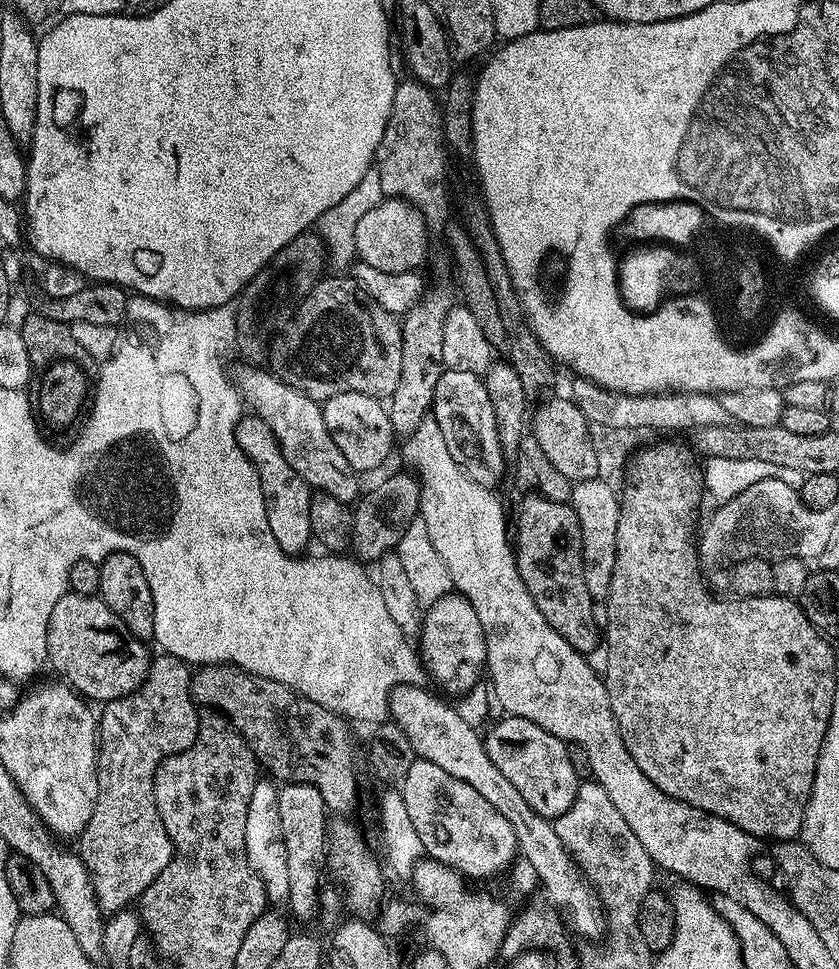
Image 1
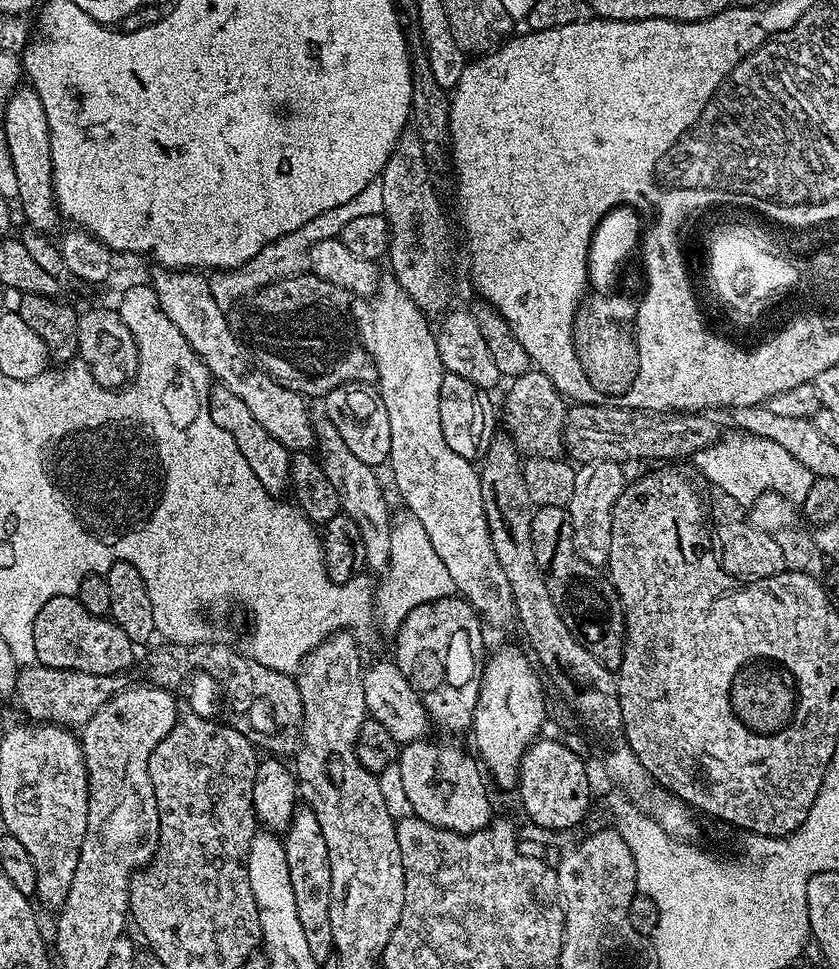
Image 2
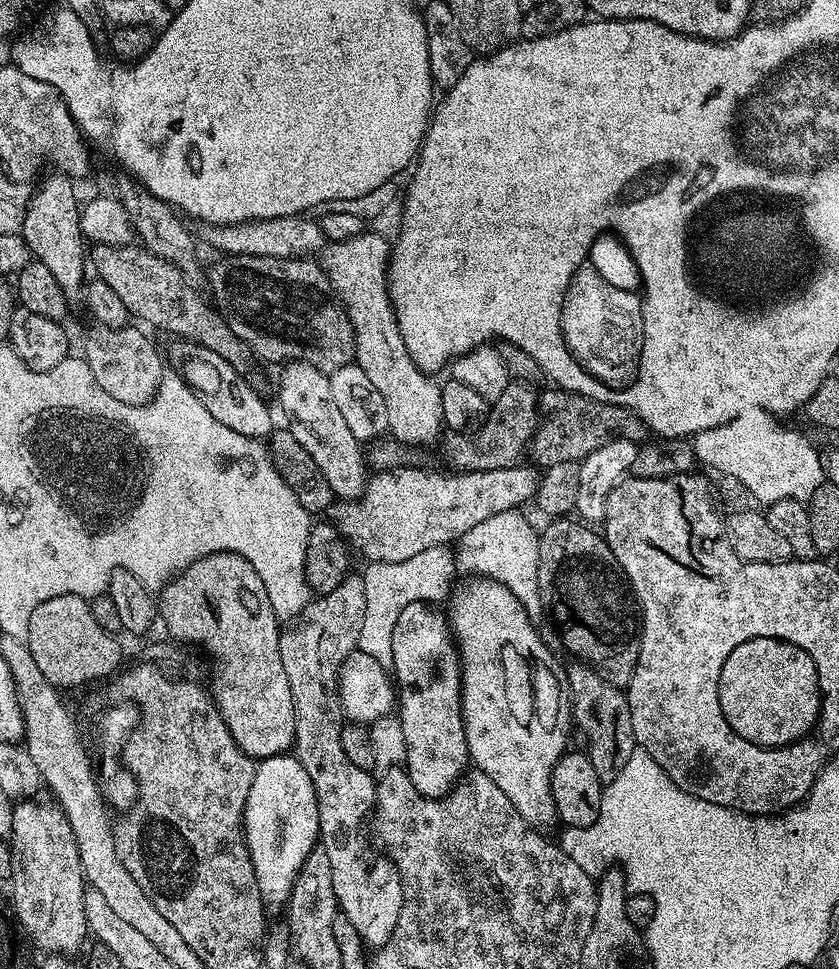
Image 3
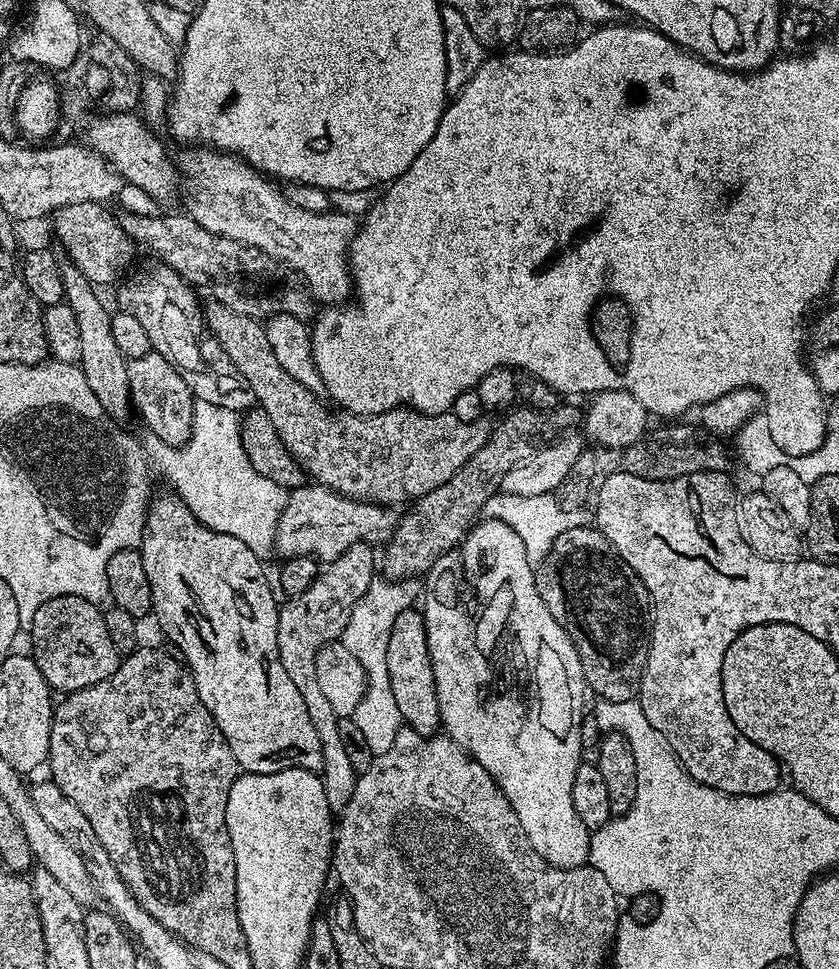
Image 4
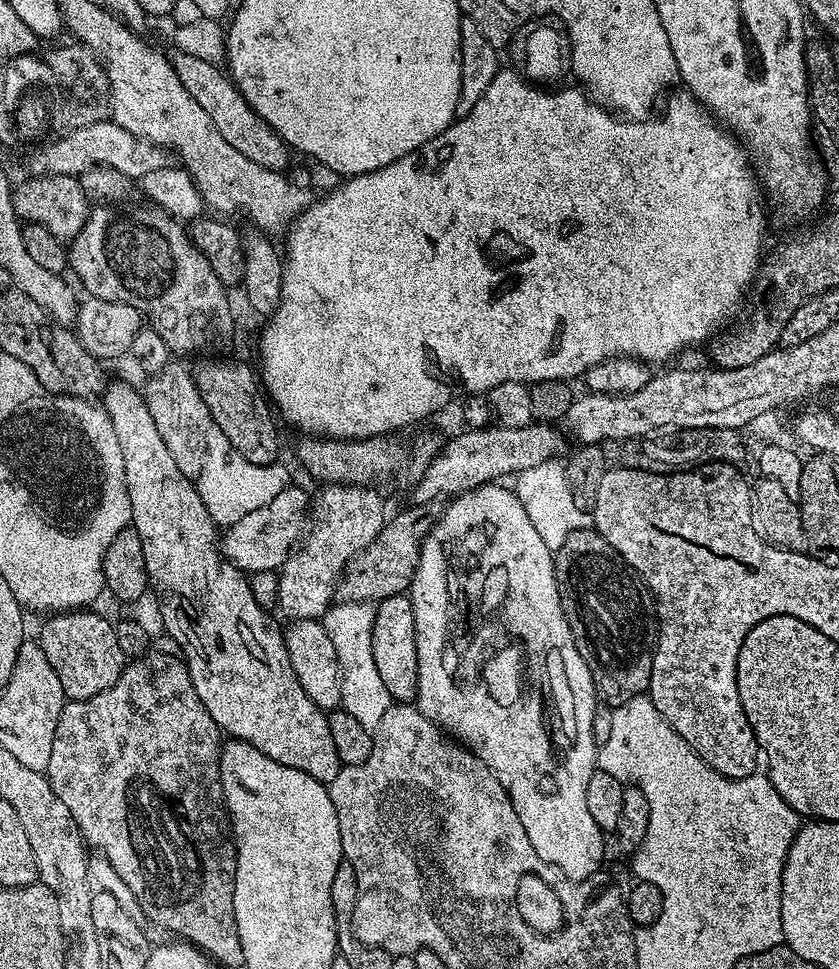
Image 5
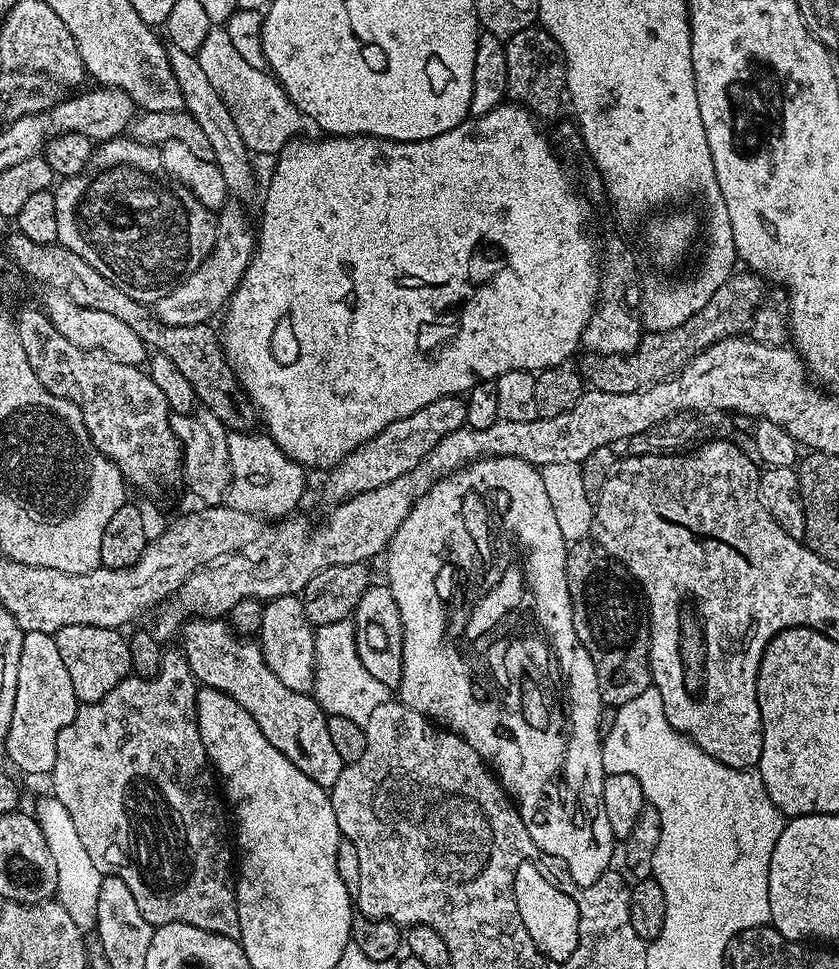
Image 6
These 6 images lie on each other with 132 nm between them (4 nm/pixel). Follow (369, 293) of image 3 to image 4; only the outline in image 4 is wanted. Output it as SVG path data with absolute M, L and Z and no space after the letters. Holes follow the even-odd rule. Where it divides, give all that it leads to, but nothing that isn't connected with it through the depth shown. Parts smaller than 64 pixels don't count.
M200 146L193 148L196 149L193 152L182 153L180 162L178 160L179 175L185 181L188 179L188 188L192 191L187 211L193 220L214 234L249 244L282 261L300 274L313 297L321 305L340 306L347 301L344 300L347 296L349 299L353 295L354 285L348 267L348 248L358 231L357 217L335 210L327 212L302 210L302 206L294 206L294 202L285 198L283 191L271 179L248 167L245 161L235 155L225 154L219 150L205 150Z

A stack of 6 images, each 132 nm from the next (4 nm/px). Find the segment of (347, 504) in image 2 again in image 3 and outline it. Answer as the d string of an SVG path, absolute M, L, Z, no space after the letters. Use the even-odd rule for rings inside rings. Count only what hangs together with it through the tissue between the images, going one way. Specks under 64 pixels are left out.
M289 361L279 372L278 400L283 410L300 424L296 433L302 446L309 451L310 458L314 458L318 470L322 470L326 482L330 482L333 497L341 501L356 499L370 479L370 468L365 453L362 454L361 441L350 433L349 422L334 400L331 377L300 361Z

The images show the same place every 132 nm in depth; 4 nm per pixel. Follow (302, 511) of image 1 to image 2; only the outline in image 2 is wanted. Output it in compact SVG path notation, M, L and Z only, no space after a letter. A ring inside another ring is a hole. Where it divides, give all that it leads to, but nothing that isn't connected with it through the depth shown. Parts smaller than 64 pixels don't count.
M217 383L209 391L208 409L210 418L214 418L216 425L228 436L234 438L238 450L242 450L242 458L246 458L246 462L250 462L250 468L254 470L254 474L262 482L264 489L273 494L287 493L290 488L288 471L292 461L289 449L284 448L282 442L278 442L270 434L266 434L266 430L262 430L262 426L256 421L254 414L250 414L246 402L242 402L242 398L238 398L238 394L234 394L234 390Z

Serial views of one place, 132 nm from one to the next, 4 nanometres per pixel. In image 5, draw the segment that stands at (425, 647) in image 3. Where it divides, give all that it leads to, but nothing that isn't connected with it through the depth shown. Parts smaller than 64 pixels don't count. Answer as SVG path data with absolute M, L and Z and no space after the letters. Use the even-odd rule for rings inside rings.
M408 594L391 596L375 605L372 649L374 666L392 695L393 701L412 702L418 690L418 646L416 645L416 619L412 609L412 597Z

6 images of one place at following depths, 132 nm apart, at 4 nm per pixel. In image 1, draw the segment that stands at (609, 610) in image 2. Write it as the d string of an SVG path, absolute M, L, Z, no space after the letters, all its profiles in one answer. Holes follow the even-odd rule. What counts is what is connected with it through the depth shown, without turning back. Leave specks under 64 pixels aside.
M535 494L525 495L514 516L514 551L518 574L534 598L538 610L574 646L574 650L592 654L602 644L602 624L596 621L596 608L584 577L582 526L571 503L550 502Z

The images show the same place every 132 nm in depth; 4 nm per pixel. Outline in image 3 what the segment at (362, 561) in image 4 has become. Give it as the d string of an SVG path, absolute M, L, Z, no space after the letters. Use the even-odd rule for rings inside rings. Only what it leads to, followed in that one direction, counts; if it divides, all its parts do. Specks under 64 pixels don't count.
M349 574L342 582L342 586L338 586L338 590L334 590L325 596L316 596L309 600L308 605L301 610L300 615L281 631L280 653L282 654L282 670L286 670L286 682L290 682L290 698L294 698L294 714L296 715L296 721L294 722L294 732L296 734L294 755L297 760L302 762L306 774L310 774L310 782L314 782L314 798L318 802L318 826L320 827L318 844L319 847L326 850L326 854L330 857L330 870L334 870L334 894L336 895L336 903L339 911L344 916L350 918L350 922L354 925L354 930L358 930L358 934L361 939L364 940L365 945L367 945L369 949L375 950L386 943L390 938L390 934L394 934L394 926L398 926L398 914L402 914L404 887L400 881L396 863L388 859L387 855L379 854L380 856L375 856L375 854L364 845L364 823L366 823L367 820L369 823L370 817L373 815L376 807L377 781L374 779L372 772L358 770L358 766L354 766L354 762L350 762L350 758L346 758L346 750L342 750L342 730L346 723L346 717L340 705L338 674L340 673L342 662L346 662L346 658L351 652L357 651L360 643L360 635L362 634L362 618L366 618L366 586L364 585L364 578L363 575L360 574Z

